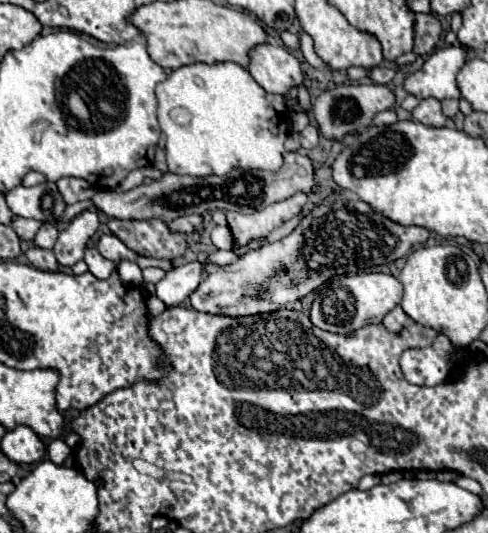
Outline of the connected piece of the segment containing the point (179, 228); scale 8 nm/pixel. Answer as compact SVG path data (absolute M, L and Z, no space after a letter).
M184 215L184 217L178 217L178 219L174 219L174 221L170 221L168 223L168 229L170 231L176 231L176 233L192 233L198 225L202 223L202 217L198 217L198 215Z

